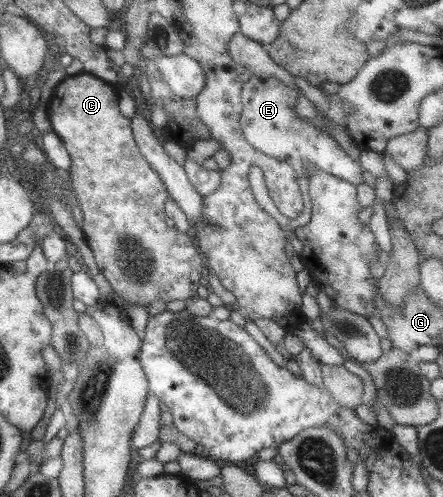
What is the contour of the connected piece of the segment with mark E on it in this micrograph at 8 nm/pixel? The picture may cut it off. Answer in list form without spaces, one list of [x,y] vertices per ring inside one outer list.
[[[255,74],[250,75],[248,81],[242,83],[240,100],[242,103],[242,111],[239,116],[238,123],[241,127],[243,138],[256,150],[265,154],[265,156],[273,157],[281,162],[287,162],[295,174],[297,174],[297,184],[301,190],[301,198],[303,198],[303,208],[299,216],[288,219],[282,216],[275,206],[271,197],[268,195],[265,186],[262,170],[257,166],[252,166],[248,172],[248,183],[250,184],[253,198],[255,202],[265,210],[271,218],[277,221],[277,224],[284,230],[294,230],[299,226],[303,226],[309,222],[311,216],[310,196],[309,196],[309,172],[305,170],[307,163],[313,163],[317,169],[329,173],[334,177],[343,179],[357,186],[363,182],[361,168],[357,161],[353,161],[342,149],[337,145],[333,137],[316,126],[313,126],[309,120],[301,118],[293,104],[298,98],[299,92],[295,89],[289,89],[281,84],[275,78],[257,78]]]

